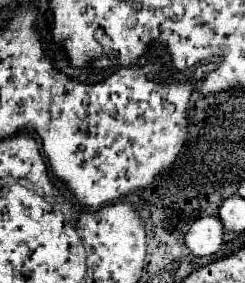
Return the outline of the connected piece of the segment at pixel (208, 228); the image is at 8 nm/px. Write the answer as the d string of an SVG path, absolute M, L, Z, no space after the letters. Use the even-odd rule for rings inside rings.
M205 216L191 224L185 234L185 244L197 258L209 258L221 250L223 222L217 216Z

